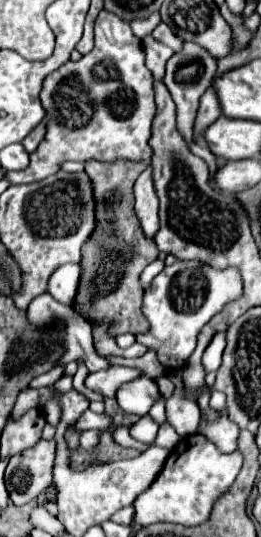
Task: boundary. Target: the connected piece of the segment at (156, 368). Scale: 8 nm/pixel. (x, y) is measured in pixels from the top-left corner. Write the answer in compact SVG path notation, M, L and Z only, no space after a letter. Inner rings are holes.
M149 349L144 356L140 358L132 358L132 360L126 360L126 358L109 356L106 358L113 365L122 365L122 366L138 366L138 370L142 370L144 376L148 378L158 378L164 373L164 367L158 362L158 356L156 352L152 349Z

